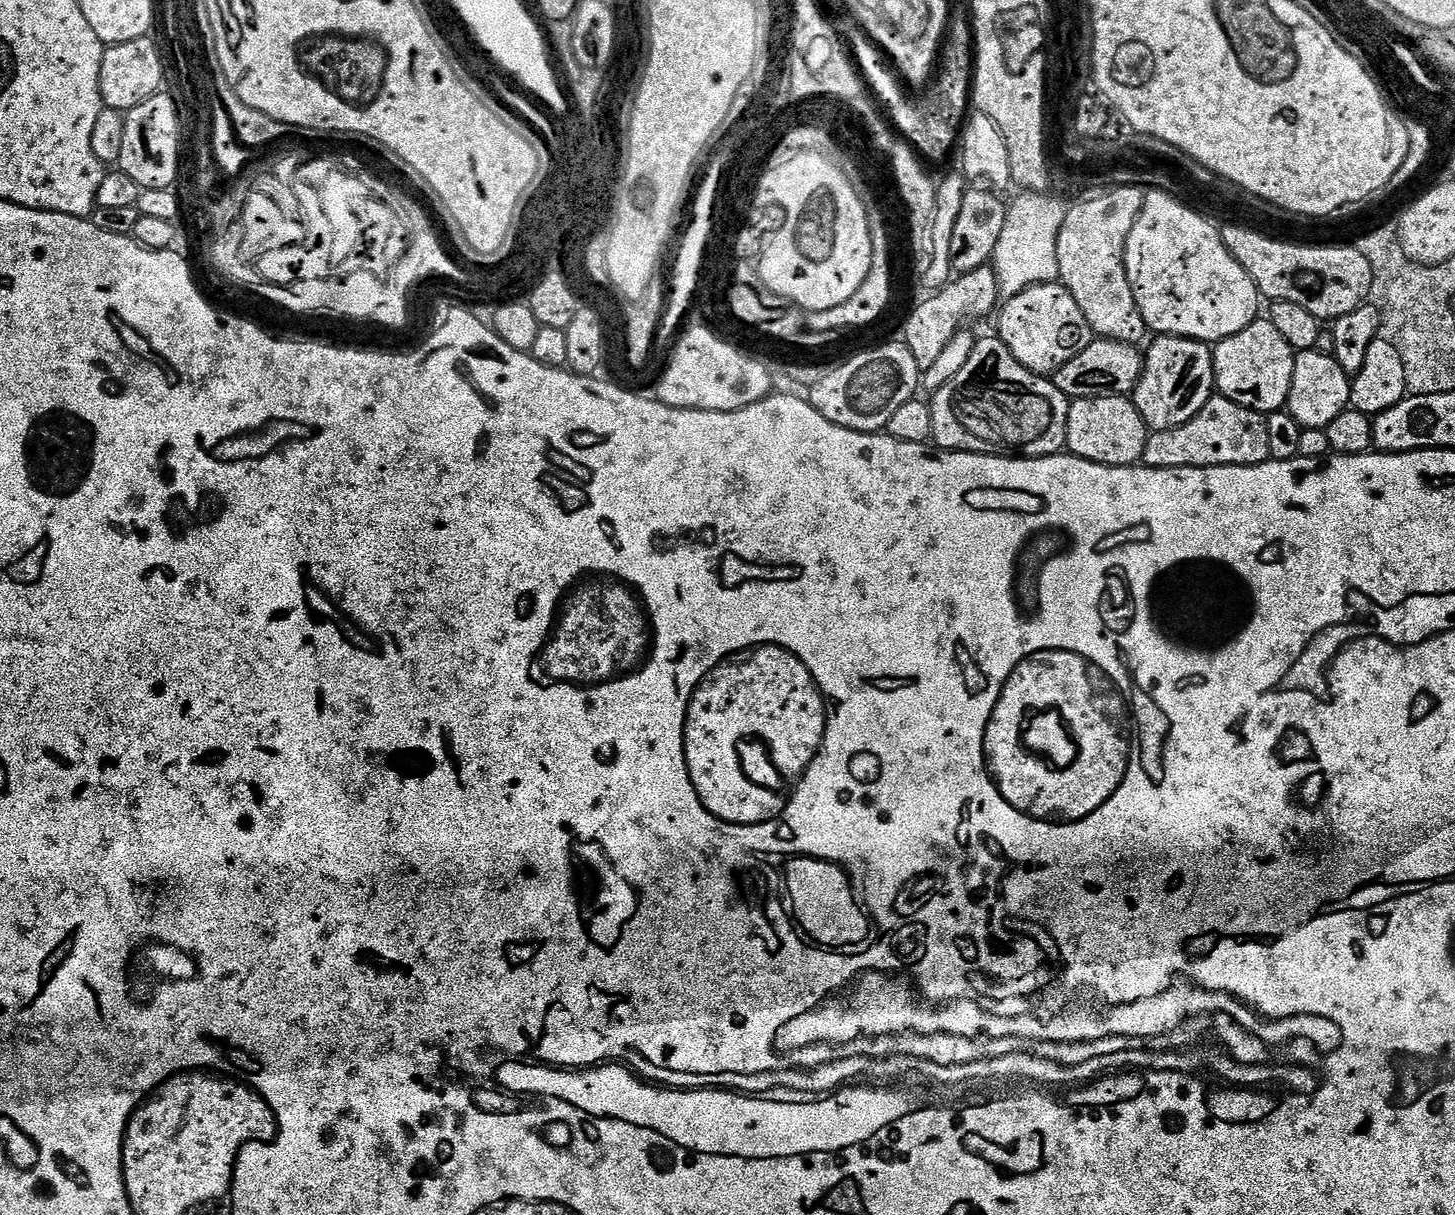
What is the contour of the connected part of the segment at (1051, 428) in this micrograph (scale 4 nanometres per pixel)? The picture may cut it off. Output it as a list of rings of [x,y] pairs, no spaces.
[[[996,334],[977,339],[966,366],[934,393],[930,403],[934,418],[932,440],[935,447],[946,452],[1035,458],[1063,453],[1068,443],[1066,422],[1070,397],[1062,394],[1062,390],[1058,390],[1056,383],[1047,375],[1031,372],[1026,366],[1022,366]]]

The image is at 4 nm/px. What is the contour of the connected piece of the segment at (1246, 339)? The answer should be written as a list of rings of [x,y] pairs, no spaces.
[[[1257,318],[1246,330],[1219,341],[1212,357],[1219,395],[1238,402],[1238,406],[1265,414],[1281,411],[1287,405],[1296,353],[1268,319]]]

